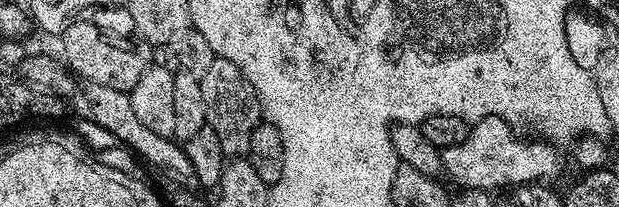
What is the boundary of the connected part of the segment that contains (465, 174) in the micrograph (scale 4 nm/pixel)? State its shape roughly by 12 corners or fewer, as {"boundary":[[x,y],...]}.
{"boundary":[[488,116],[442,151],[445,177],[497,191],[550,180],[558,154]]}

